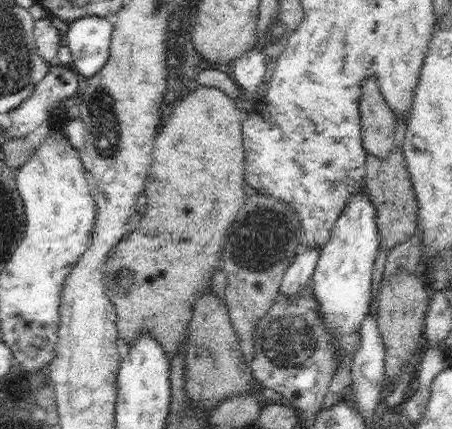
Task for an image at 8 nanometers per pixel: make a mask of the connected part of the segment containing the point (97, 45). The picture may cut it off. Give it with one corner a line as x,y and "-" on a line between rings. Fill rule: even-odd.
83,16
68,25
65,38
75,70
85,78
95,76
109,60
113,24
104,17

